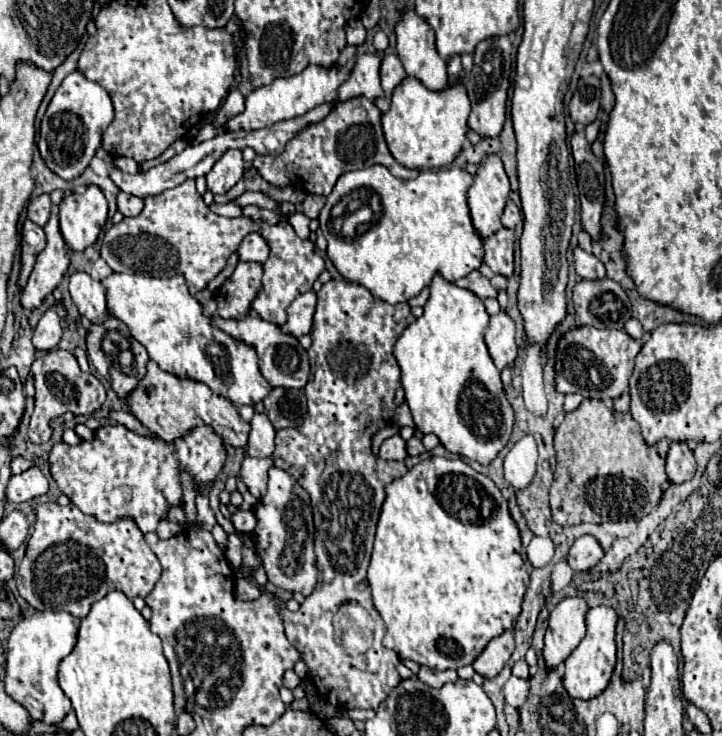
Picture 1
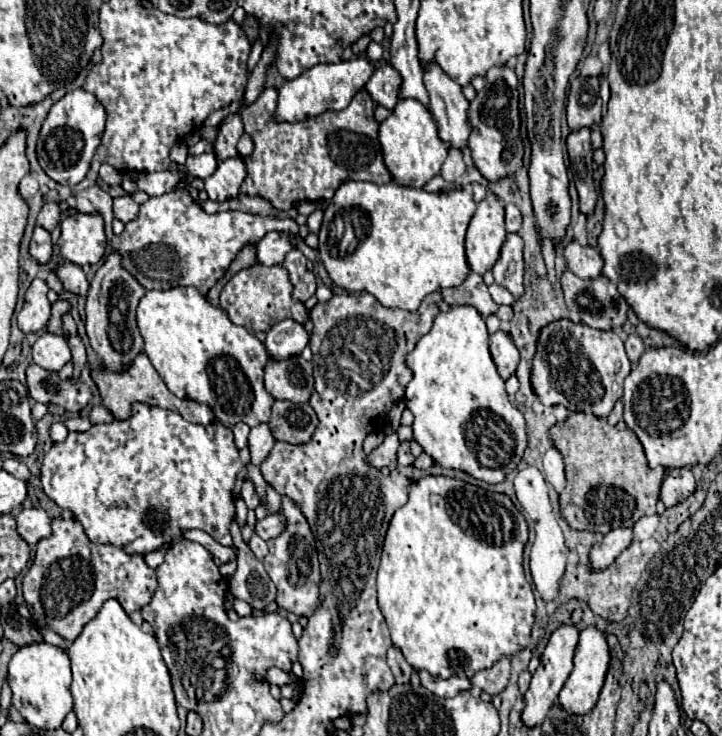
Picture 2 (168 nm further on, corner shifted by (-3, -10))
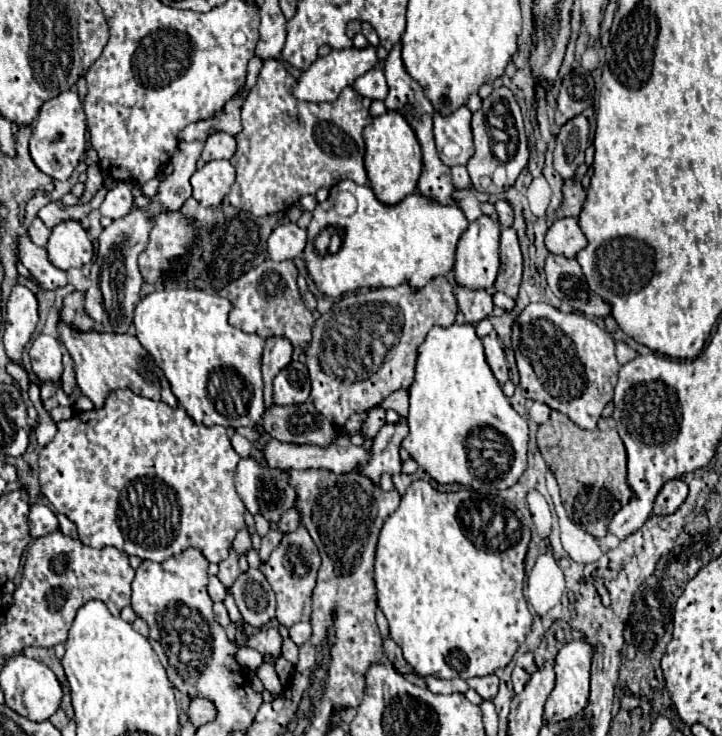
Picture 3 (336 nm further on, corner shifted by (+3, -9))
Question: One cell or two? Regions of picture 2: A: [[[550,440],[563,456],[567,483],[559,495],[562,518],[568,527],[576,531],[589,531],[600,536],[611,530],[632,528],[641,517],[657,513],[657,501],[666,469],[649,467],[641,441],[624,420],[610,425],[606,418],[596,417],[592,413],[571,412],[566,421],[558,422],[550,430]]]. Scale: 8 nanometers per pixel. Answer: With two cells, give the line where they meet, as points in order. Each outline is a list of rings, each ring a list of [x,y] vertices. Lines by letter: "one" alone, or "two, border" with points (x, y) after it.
A: one

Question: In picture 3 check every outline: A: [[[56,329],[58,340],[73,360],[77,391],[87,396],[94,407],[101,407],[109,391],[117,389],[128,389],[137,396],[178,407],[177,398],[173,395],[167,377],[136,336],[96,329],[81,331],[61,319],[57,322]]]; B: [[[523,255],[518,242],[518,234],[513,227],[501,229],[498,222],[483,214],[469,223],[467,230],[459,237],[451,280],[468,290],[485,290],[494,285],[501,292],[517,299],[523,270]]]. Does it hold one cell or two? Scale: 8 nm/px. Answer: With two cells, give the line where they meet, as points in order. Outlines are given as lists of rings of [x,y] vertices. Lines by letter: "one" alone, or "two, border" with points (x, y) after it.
A: one
B: two, border (501, 229), (498, 250), (499, 269), (493, 282), (494, 284)

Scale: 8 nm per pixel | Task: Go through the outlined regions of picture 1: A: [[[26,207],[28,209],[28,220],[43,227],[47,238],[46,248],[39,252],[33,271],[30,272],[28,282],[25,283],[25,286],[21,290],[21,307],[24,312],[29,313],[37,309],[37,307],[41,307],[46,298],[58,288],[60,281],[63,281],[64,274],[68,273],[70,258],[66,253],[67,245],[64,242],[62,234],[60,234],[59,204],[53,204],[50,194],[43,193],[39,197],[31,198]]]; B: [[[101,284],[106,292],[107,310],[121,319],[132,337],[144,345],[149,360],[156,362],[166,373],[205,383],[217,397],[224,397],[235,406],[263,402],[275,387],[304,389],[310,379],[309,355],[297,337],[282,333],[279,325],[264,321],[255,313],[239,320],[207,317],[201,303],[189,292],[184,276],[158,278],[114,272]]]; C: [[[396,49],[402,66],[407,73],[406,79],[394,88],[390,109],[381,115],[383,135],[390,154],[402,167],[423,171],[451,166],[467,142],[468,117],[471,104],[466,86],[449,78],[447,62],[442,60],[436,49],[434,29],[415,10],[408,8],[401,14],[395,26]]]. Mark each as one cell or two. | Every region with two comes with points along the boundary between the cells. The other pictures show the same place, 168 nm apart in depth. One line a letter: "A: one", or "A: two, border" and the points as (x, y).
A: two, border (52, 203), (49, 217), (43, 228)
B: two, border (213, 318), (212, 323), (215, 326), (255, 348), (258, 368), (273, 387)
C: two, border (407, 76), (413, 76), (425, 88), (436, 91), (445, 88), (452, 79)

